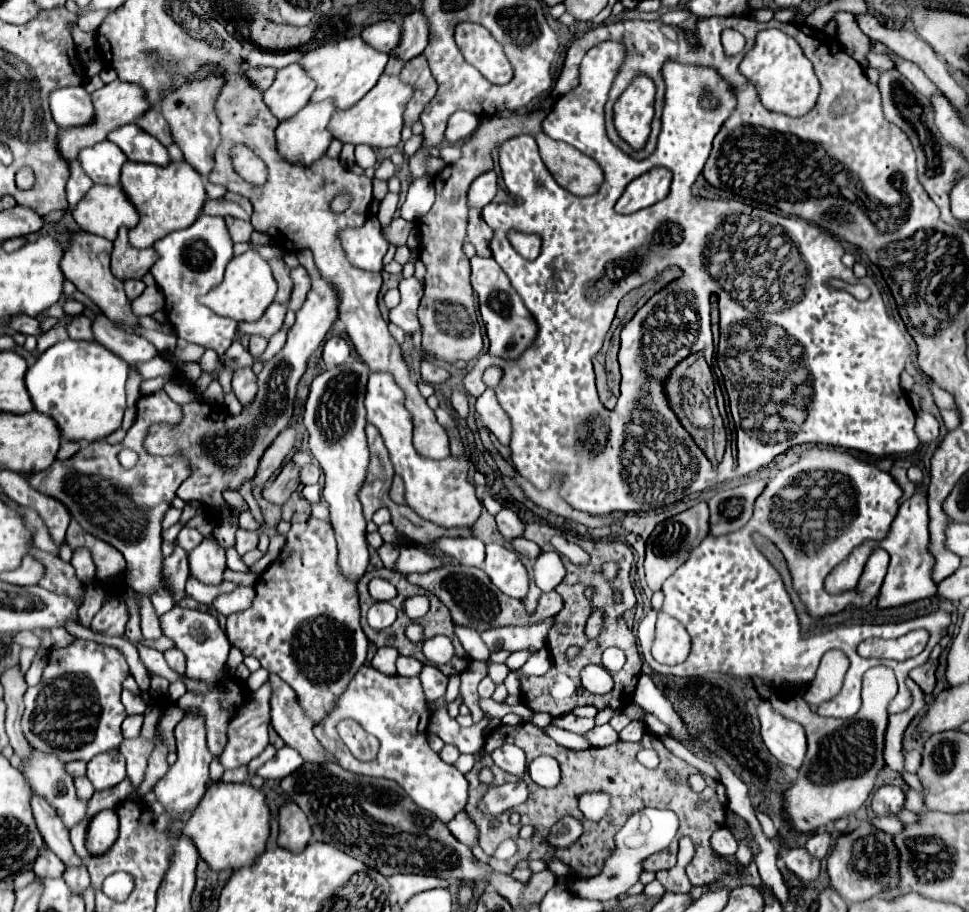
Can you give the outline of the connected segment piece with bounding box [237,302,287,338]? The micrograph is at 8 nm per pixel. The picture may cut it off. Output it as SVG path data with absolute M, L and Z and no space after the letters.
M273 302L273 304L269 306L269 310L263 314L263 318L259 318L259 320L253 322L253 324L243 322L243 324L239 324L237 328L239 328L239 332L249 334L249 336L255 336L255 334L257 334L257 336L269 338L269 336L273 336L273 334L283 326L285 312L287 312L287 308L285 308L283 304Z

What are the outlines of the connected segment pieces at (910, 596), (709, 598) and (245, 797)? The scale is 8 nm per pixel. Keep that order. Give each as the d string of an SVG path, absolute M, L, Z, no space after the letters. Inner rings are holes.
M913 465L907 470L907 476L918 489L909 500L905 500L899 506L899 514L891 526L889 536L881 542L881 546L889 552L891 562L885 576L885 582L881 586L881 594L877 598L877 608L895 608L903 604L911 604L923 598L931 598L937 594L935 582L931 580L931 568L933 568L933 556L927 550L929 544L929 514L927 495L923 492L923 472L919 466Z
M741 528L737 532L731 532L731 534L723 534L723 536L707 536L697 548L691 550L691 556L689 560L675 572L671 574L665 582L663 582L663 594L665 594L665 602L663 602L663 612L671 614L673 618L677 618L685 630L689 632L691 636L691 652L689 652L689 658L683 662L683 664L677 664L677 666L667 666L667 664L659 664L653 660L651 656L651 650L641 650L643 654L643 660L659 674L673 674L673 676L703 676L707 672L721 672L721 674L733 674L733 676L761 676L763 680L767 680L777 692L781 692L783 696L789 694L789 688L791 686L803 686L803 684L809 684L813 678L815 678L815 672L817 672L817 666L819 666L819 660L821 656L827 652L827 650L843 650L851 662L847 674L845 674L845 682L843 682L843 688L841 692L829 700L829 702L823 702L817 710L819 716L831 716L831 718L853 718L859 708L861 708L861 678L863 678L863 672L867 672L869 668L877 666L877 664L885 664L889 668L895 670L895 676L899 678L899 694L893 698L893 704L889 704L887 712L889 714L895 714L895 712L903 712L911 706L911 692L909 688L905 686L905 678L909 674L911 668L915 666L921 666L927 662L933 646L939 642L939 632L943 628L947 628L951 624L951 618L945 610L937 610L929 616L921 616L921 618L915 618L911 622L903 622L903 624L893 624L893 626L837 626L829 632L823 632L823 634L817 634L817 636L809 636L809 638L803 638L801 636L801 630L799 630L799 620L797 620L797 614L795 614L795 608L789 600L789 594L783 590L783 580L779 576L779 572L769 564L769 560L755 548L753 540L751 540L751 528ZM911 630L927 630L929 632L929 642L925 646L925 650L917 656L917 658L909 658L909 660L903 660L903 662L897 662L897 660L867 660L867 658L861 658L857 654L857 644L871 638L871 636L877 636L877 638L899 638Z
M213 784L201 798L197 810L185 822L183 834L195 844L199 858L213 872L239 870L253 866L257 858L265 852L269 838L269 818L265 796L249 784Z

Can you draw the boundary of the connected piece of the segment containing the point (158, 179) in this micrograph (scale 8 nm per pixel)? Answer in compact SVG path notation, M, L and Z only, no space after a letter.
M125 162L121 170L121 188L139 212L139 224L129 230L129 242L139 250L153 246L159 238L173 230L191 226L207 200L201 174L197 174L197 170L187 162L171 162L171 166L165 168Z

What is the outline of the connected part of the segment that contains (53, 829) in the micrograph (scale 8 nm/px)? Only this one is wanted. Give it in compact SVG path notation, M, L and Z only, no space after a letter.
M33 794L31 798L31 808L37 820L39 832L43 834L43 840L47 842L49 850L55 852L65 862L65 866L85 866L85 860L75 854L73 844L69 840L69 830L55 814L55 810L47 806L47 802L43 802L43 798L39 798L37 794Z

